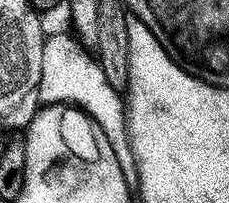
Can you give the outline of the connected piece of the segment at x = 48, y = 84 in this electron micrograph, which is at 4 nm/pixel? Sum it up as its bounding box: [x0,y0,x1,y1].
[37,31,137,187]

